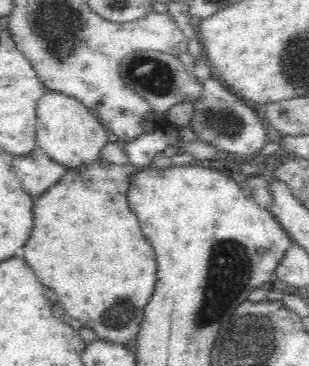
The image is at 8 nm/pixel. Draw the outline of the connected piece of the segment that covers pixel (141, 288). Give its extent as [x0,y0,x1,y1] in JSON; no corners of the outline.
[23,159,158,345]

